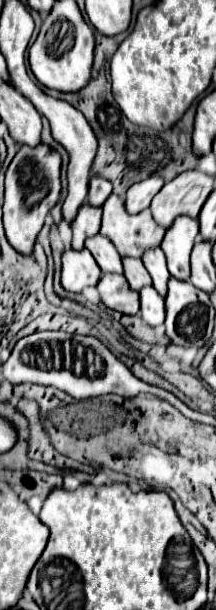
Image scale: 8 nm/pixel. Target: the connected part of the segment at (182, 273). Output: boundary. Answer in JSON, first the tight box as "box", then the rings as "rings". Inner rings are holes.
{"box":[162,216,198,280],"rings":[[[180,216],[166,230],[162,250],[168,260],[168,270],[176,280],[190,280],[190,254],[198,238],[198,220]]]}

